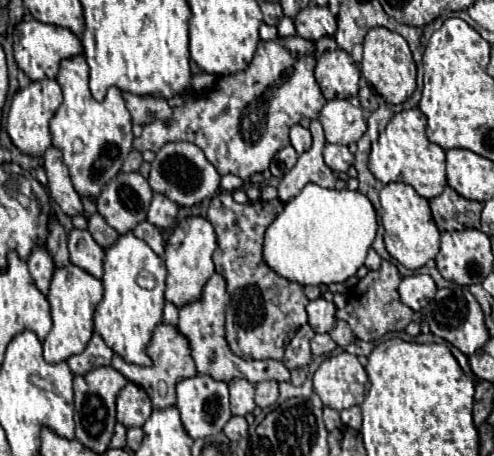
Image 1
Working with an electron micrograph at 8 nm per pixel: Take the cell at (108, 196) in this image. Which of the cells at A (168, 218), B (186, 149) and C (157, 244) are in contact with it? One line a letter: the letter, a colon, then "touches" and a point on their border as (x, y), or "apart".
A: touches (149, 206)
B: touches (150, 185)
C: touches (138, 224)

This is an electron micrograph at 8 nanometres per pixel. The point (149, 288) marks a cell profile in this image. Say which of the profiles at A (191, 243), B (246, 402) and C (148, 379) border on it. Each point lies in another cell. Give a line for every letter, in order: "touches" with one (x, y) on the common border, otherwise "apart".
A: touches (165, 278)
B: apart
C: touches (146, 352)

